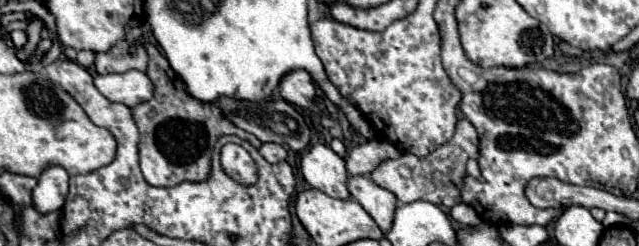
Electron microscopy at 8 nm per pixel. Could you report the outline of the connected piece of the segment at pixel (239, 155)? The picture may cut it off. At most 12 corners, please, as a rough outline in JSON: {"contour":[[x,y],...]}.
{"contour":[[225,145],[221,163],[241,185],[257,181],[249,153],[239,145]]}

